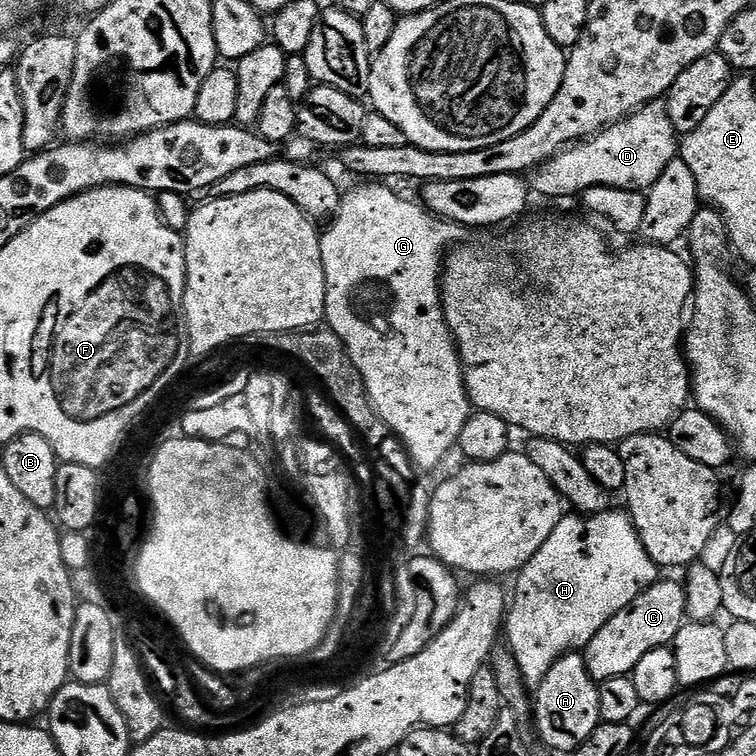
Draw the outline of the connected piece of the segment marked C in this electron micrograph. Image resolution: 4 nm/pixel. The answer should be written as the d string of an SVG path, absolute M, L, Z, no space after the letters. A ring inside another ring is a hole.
M661 578L651 584L626 610L618 610L598 634L583 649L582 655L592 679L599 682L632 673L640 659L650 650L667 648L675 640L678 630L686 623L686 594L679 579Z

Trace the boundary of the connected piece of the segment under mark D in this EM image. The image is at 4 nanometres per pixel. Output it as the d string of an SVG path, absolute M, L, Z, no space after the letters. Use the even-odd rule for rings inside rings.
M663 99L651 100L649 104L638 109L617 124L603 128L595 136L581 140L565 147L563 152L551 156L545 164L539 164L527 173L526 179L529 189L540 196L576 196L579 197L586 190L594 186L614 186L618 190L634 190L644 192L654 186L666 166L678 156L678 133L670 122L668 105Z

